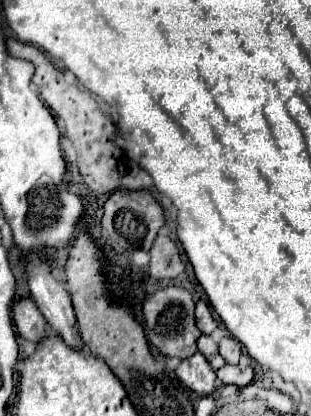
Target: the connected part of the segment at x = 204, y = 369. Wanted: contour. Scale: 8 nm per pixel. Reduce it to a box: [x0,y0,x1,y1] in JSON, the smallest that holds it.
[176,352,216,396]

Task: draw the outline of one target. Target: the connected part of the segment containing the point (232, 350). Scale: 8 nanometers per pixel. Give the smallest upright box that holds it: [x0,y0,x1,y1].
[220,338,242,364]

